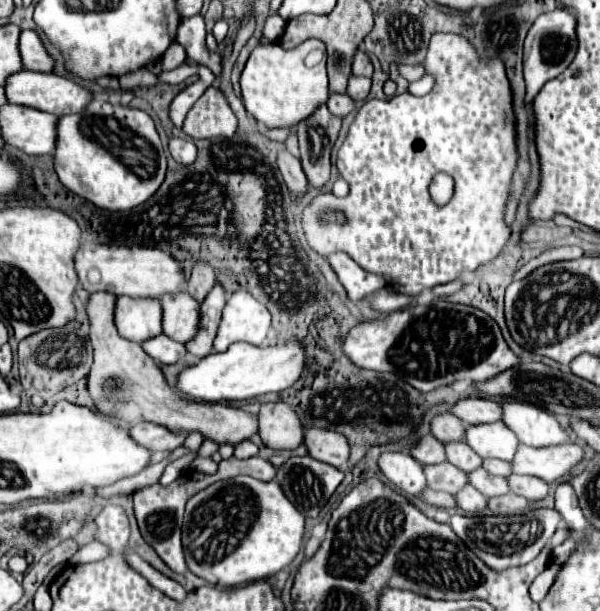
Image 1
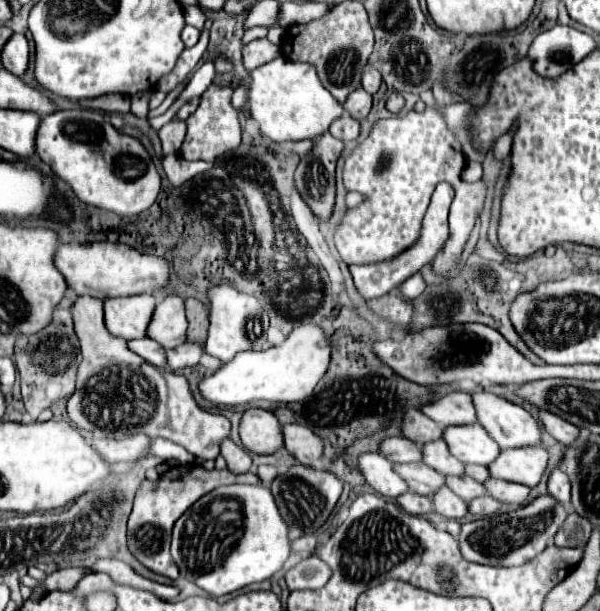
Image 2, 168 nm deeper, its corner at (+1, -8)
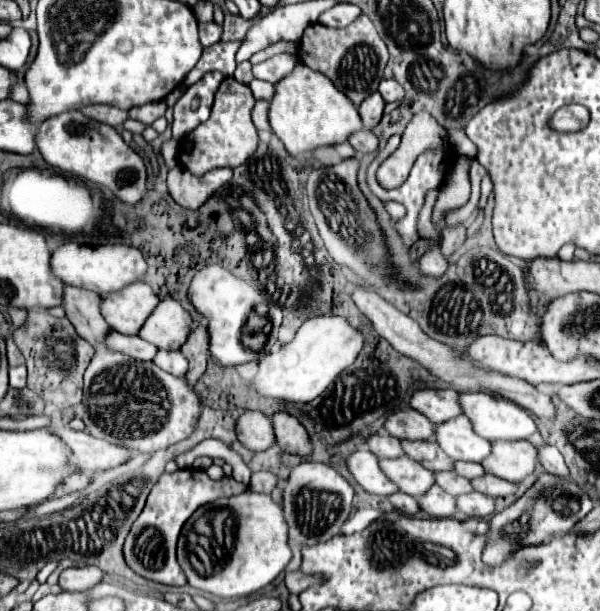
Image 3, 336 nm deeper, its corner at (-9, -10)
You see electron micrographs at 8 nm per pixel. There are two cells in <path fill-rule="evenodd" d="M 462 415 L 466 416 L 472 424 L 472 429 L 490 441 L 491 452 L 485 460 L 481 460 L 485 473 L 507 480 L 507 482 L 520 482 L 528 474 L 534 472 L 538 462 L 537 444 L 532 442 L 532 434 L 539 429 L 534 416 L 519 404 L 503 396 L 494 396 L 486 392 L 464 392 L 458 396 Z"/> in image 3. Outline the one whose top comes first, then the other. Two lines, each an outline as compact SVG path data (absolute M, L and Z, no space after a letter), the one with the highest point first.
M464 392L458 396L462 415L466 416L472 424L472 429L485 440L524 440L532 439L532 434L539 429L534 416L519 404L503 396L494 396L486 392Z
M492 440L491 452L481 460L485 473L507 480L520 482L534 472L538 462L537 444L532 440Z

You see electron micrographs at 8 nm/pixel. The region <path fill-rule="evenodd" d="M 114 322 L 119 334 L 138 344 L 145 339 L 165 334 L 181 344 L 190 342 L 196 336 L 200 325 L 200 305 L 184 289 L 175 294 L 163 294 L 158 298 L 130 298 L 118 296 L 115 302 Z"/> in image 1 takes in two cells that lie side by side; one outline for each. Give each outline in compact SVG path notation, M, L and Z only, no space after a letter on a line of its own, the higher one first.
M184 289L175 294L163 294L162 334L181 344L190 342L196 336L200 325L200 305Z
M118 296L114 322L119 334L138 344L162 334L162 306L158 298Z

